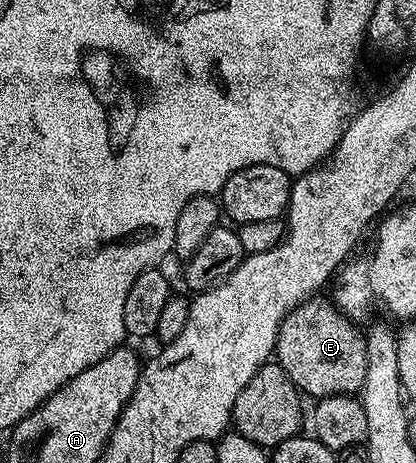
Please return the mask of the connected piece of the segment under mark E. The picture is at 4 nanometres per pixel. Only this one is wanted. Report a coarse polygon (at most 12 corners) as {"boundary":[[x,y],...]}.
{"boundary":[[327,298],[282,321],[275,362],[313,400],[355,396],[366,338]]}

